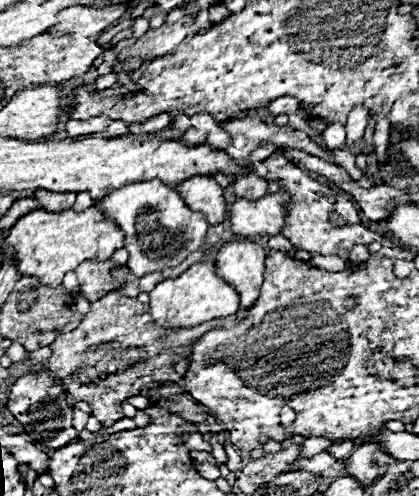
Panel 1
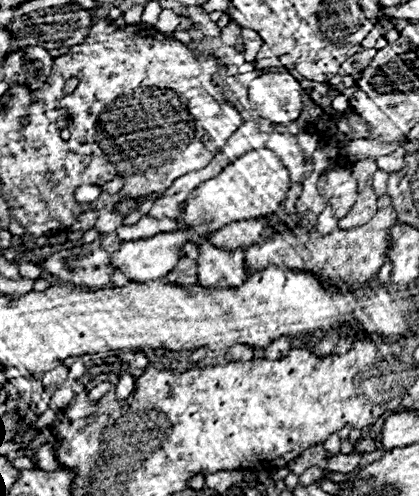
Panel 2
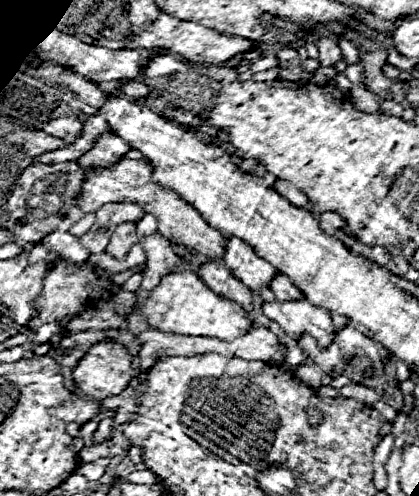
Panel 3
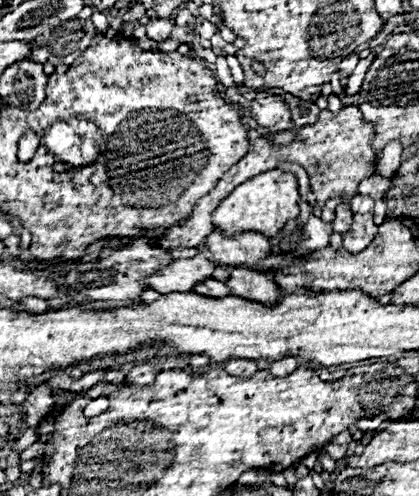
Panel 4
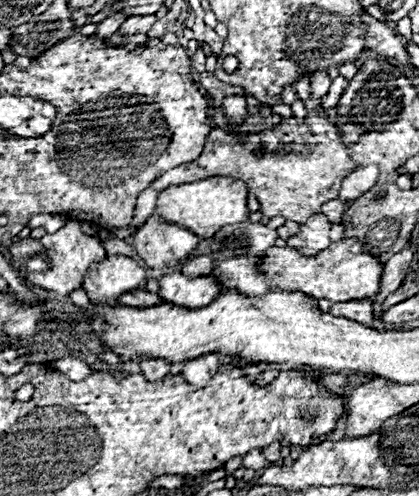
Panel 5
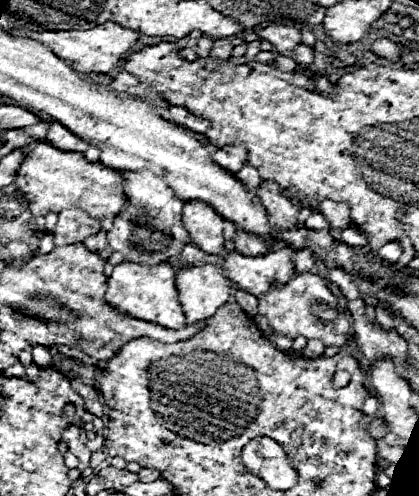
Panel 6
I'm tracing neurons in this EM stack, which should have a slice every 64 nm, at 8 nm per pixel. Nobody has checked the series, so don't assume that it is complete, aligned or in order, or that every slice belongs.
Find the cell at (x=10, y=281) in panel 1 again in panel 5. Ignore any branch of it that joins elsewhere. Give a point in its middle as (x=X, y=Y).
(x=396, y=270)

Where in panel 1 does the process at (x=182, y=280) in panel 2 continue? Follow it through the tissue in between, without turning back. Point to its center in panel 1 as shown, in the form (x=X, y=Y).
(x=253, y=187)

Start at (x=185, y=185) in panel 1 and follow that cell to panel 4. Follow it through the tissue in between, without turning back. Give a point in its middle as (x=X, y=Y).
(x=244, y=283)

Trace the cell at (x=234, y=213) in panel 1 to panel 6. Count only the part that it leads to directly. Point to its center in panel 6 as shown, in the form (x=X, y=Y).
(x=254, y=274)

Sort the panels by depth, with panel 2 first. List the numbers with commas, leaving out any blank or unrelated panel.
2, 3, 4, 5, 6, 1

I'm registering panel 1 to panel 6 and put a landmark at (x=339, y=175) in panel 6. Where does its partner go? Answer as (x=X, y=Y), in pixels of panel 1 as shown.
(x=280, y=70)

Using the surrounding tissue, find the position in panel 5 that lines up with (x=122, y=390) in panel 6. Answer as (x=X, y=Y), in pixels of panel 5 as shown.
(x=193, y=105)

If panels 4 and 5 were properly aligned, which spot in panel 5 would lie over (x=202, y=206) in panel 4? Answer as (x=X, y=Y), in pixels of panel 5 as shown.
(x=141, y=197)

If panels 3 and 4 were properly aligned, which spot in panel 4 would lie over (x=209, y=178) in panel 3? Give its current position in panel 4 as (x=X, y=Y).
(x=314, y=330)

